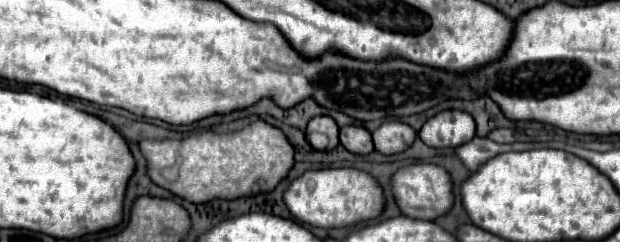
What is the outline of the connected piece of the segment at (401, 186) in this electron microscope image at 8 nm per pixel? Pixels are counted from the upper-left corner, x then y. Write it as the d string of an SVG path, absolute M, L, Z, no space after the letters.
M410 165L400 169L392 177L392 191L396 197L398 207L406 217L414 219L424 219L424 221L434 221L436 217L446 215L452 205L454 205L454 193L452 193L452 179L450 173L438 165Z

